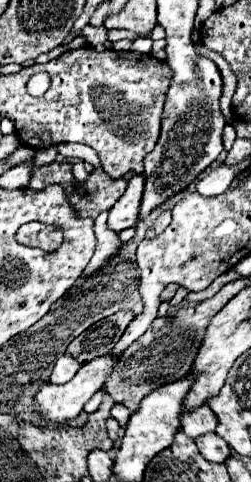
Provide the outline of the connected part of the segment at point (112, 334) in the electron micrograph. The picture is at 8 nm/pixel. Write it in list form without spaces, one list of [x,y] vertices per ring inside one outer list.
[[[130,310],[116,312],[96,324],[92,324],[88,330],[84,330],[78,338],[74,338],[68,344],[68,354],[74,356],[80,364],[86,364],[94,358],[106,356],[112,346],[116,344],[118,336],[126,330],[134,314]]]

